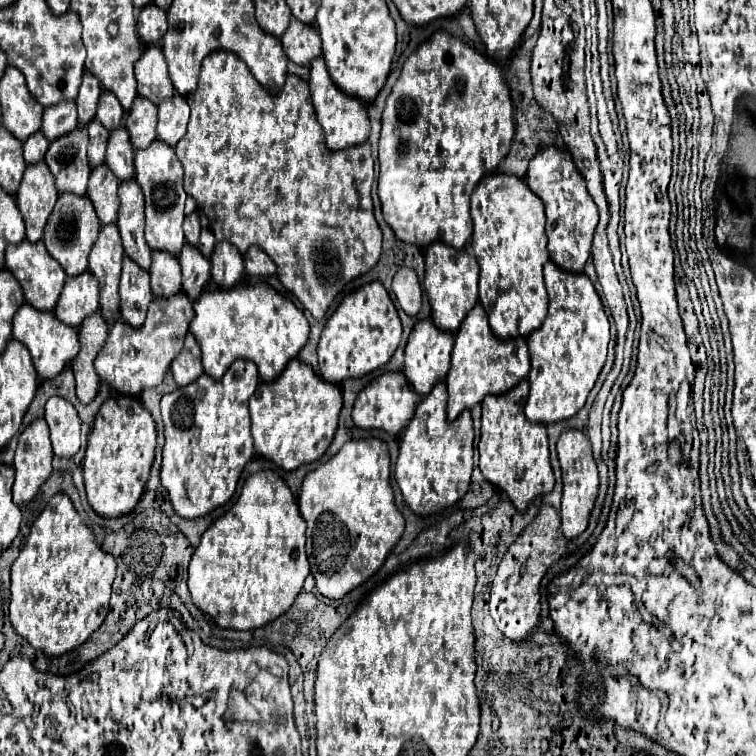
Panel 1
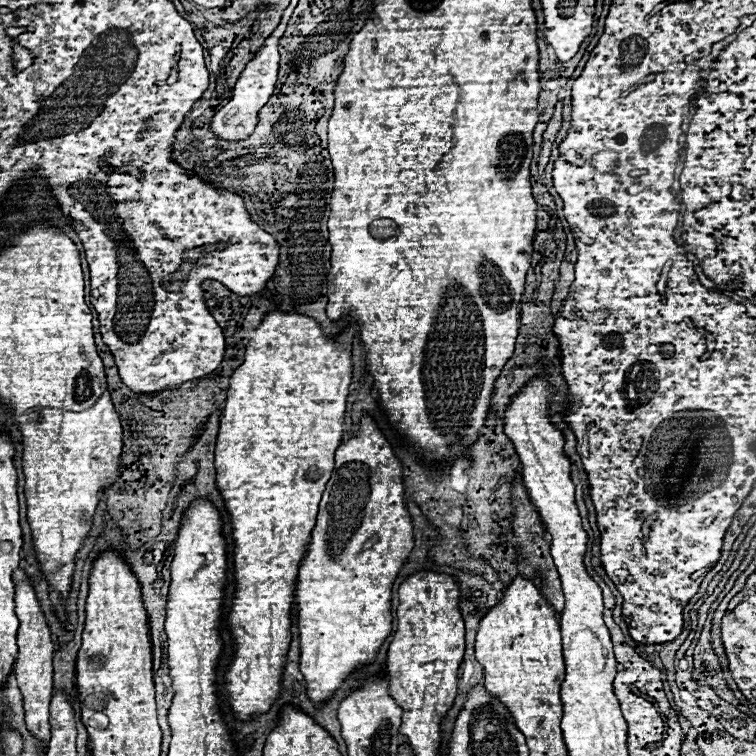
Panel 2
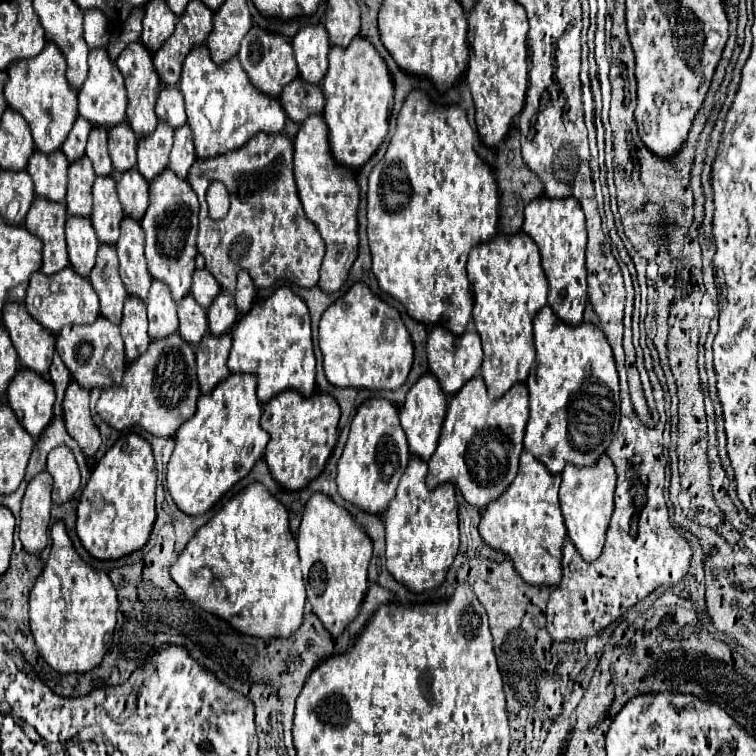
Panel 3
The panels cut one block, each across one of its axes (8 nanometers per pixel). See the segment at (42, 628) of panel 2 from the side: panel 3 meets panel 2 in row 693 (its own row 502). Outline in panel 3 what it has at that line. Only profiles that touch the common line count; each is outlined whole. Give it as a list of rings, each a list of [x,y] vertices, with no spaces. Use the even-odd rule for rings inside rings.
[[[44,470],[42,474],[30,480],[26,494],[22,498],[18,538],[22,540],[24,550],[28,550],[30,554],[38,554],[48,542],[46,532],[52,508],[50,494],[52,494],[52,478],[50,472]]]

